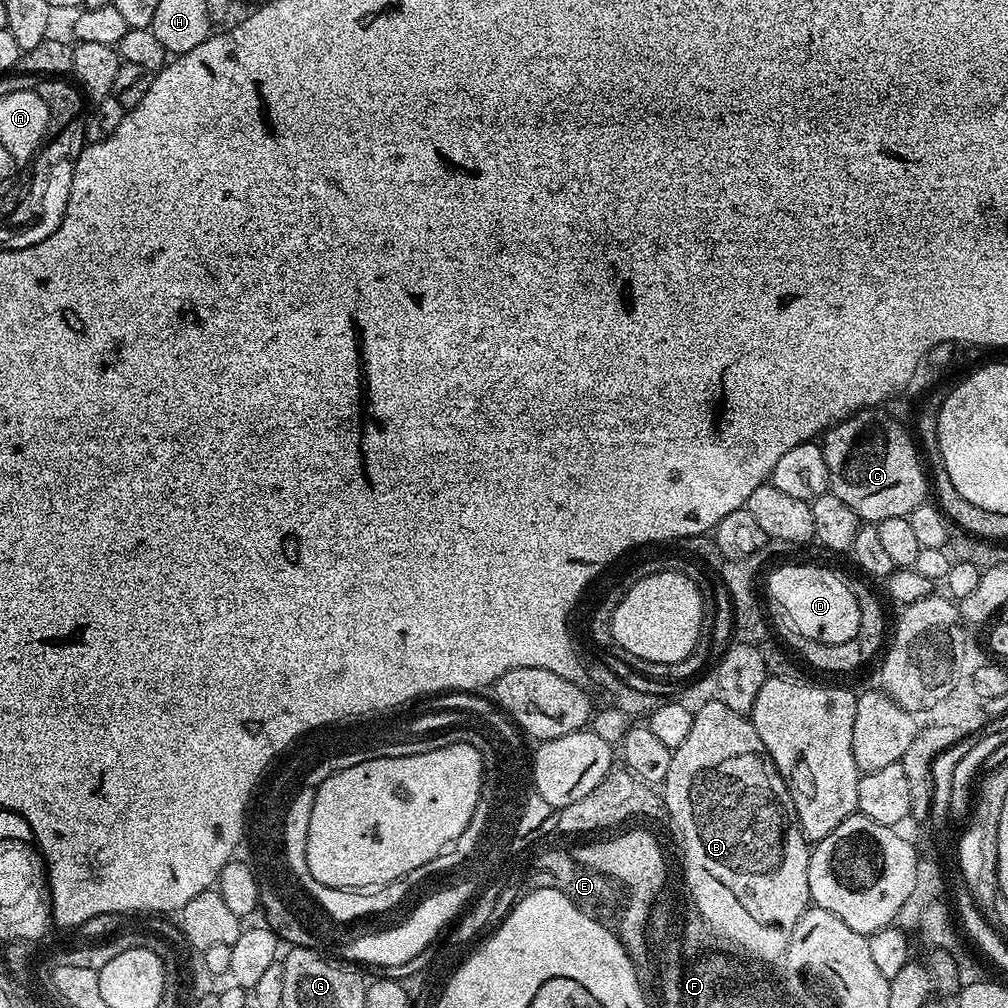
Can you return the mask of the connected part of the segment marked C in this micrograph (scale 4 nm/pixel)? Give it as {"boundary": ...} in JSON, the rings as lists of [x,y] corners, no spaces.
{"boundary":[[[879,407],[861,408],[853,416],[832,425],[822,436],[826,468],[830,474],[830,490],[838,498],[842,498],[842,502],[846,502],[846,506],[850,506],[850,510],[854,510],[854,514],[858,514],[864,522],[908,517],[916,507],[925,503],[927,496],[924,495],[927,492],[929,495],[930,492],[930,480],[926,475],[926,468],[913,433],[911,436],[894,417],[880,411],[884,410]]]}

